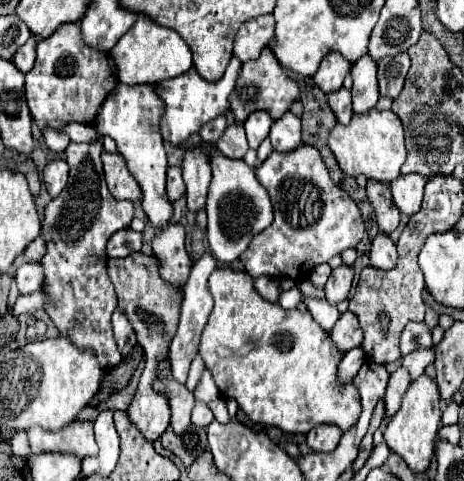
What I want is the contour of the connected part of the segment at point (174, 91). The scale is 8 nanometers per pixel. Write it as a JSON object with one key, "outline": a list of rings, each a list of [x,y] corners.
{"outline":[[[232,57],[224,71],[224,77],[218,81],[204,81],[198,75],[198,71],[192,67],[184,75],[156,83],[154,91],[158,93],[158,97],[164,103],[164,113],[162,113],[162,121],[160,121],[160,133],[162,133],[164,141],[168,141],[172,145],[180,145],[184,139],[196,135],[204,123],[226,113],[228,111],[228,95],[234,89],[240,67],[242,67],[242,63],[236,57]]]}

